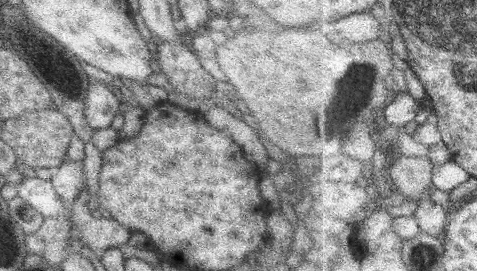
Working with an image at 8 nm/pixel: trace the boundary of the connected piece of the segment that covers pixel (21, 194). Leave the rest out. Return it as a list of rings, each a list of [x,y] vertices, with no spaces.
[[[26,176],[16,186],[18,198],[36,210],[42,218],[56,217],[68,209],[66,202],[56,194],[50,180]]]

